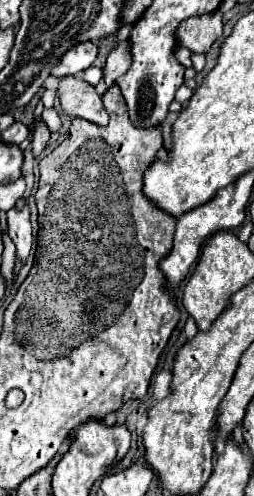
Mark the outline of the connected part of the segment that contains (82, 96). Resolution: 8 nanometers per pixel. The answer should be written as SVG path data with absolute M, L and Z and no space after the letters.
M63 77L59 83L59 101L67 115L83 117L97 125L107 125L109 115L103 109L101 95L81 77Z

